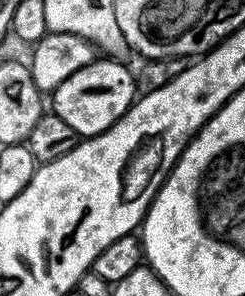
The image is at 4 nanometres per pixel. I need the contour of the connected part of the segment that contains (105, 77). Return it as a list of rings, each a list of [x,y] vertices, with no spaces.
[[[96,60],[65,79],[53,92],[53,98],[54,117],[60,118],[72,135],[93,138],[108,130],[120,116],[131,109],[136,101],[137,91],[133,76],[122,61],[119,63]]]

